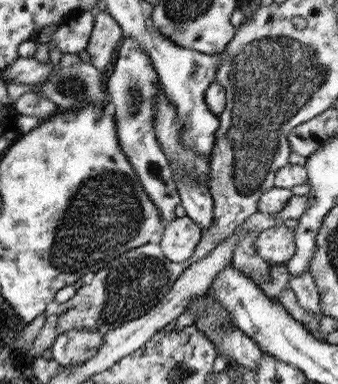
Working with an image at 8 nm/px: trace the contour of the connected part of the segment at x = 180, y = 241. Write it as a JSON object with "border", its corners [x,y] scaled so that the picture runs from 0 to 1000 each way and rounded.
{"border":[[[547,560],[518,565],[479,591],[467,641],[497,677],[547,688],[592,620],[592,589]]]}

